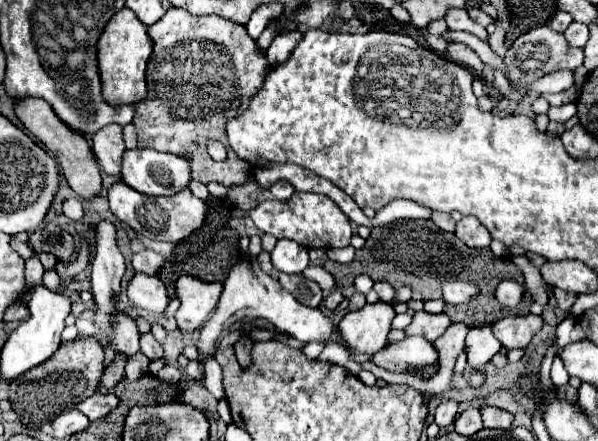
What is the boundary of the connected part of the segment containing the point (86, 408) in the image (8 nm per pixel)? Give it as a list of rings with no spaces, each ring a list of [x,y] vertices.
[[[94,393],[90,399],[78,403],[76,409],[82,411],[90,421],[96,421],[96,419],[106,417],[106,413],[110,413],[114,407],[118,407],[118,403],[120,403],[120,399],[112,393],[106,393],[106,395]]]

